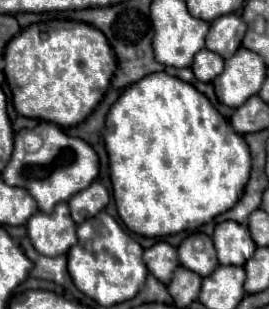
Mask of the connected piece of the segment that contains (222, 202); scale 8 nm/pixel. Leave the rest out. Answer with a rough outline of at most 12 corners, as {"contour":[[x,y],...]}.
{"contour":[[155,72],[105,118],[123,224],[163,238],[227,212],[241,134]]}

